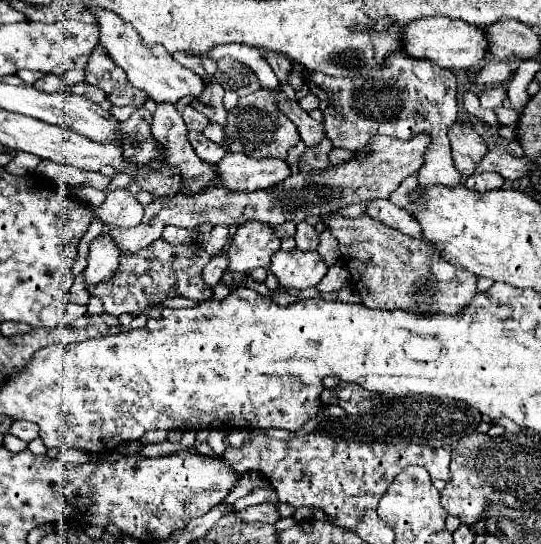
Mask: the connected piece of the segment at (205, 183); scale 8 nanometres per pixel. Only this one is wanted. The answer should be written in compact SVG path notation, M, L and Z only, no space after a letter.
M168 108L156 110L154 124L152 124L152 136L154 136L154 140L160 142L164 154L166 154L164 164L170 164L180 170L180 174L182 174L182 190L180 192L182 194L196 194L196 192L202 192L204 188L212 188L212 184L216 184L214 180L218 180L218 176L216 176L216 168L212 164L208 164L196 156L186 134L188 134L188 128L176 110L168 110Z

